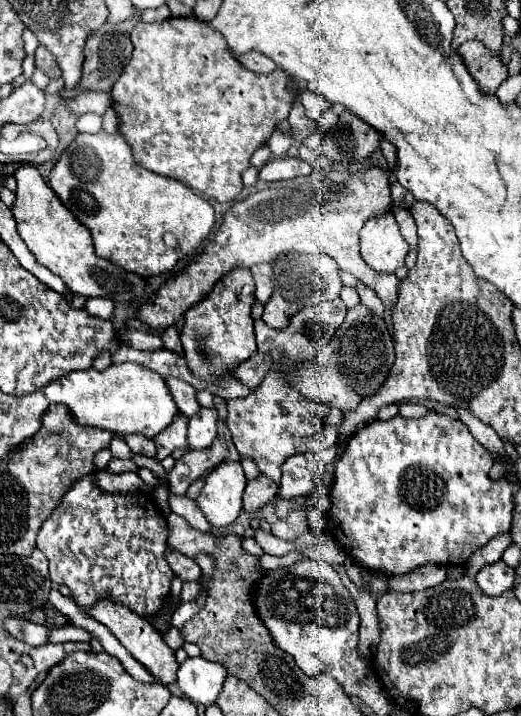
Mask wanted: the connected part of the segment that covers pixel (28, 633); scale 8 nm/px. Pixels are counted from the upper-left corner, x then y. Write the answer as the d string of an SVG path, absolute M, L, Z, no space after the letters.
M9 617L9 619L5 619L5 627L15 639L31 643L35 647L49 643L49 627L45 627L45 625L29 623L27 619L19 619L19 617Z

